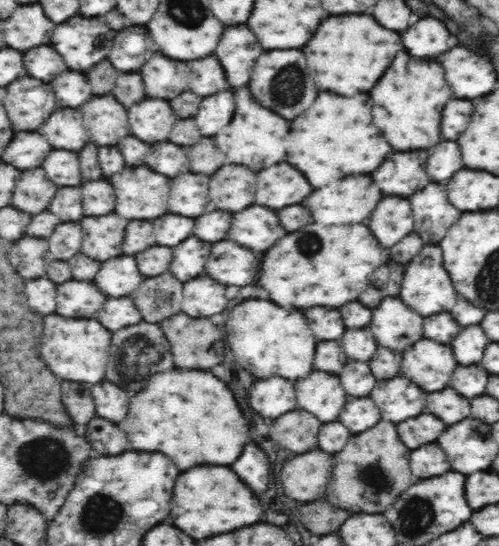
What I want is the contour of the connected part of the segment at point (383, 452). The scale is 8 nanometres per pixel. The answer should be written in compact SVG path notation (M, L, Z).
M380 421L372 429L360 433L360 435L354 435L346 443L346 447L334 455L334 463L342 463L342 461L356 463L360 467L358 469L360 477L366 481L364 499L350 509L370 509L370 513L382 513L384 509L388 509L388 505L392 505L412 485L408 457L410 457L410 449L406 449L406 445L402 445L402 441L398 439L396 427L388 421Z

